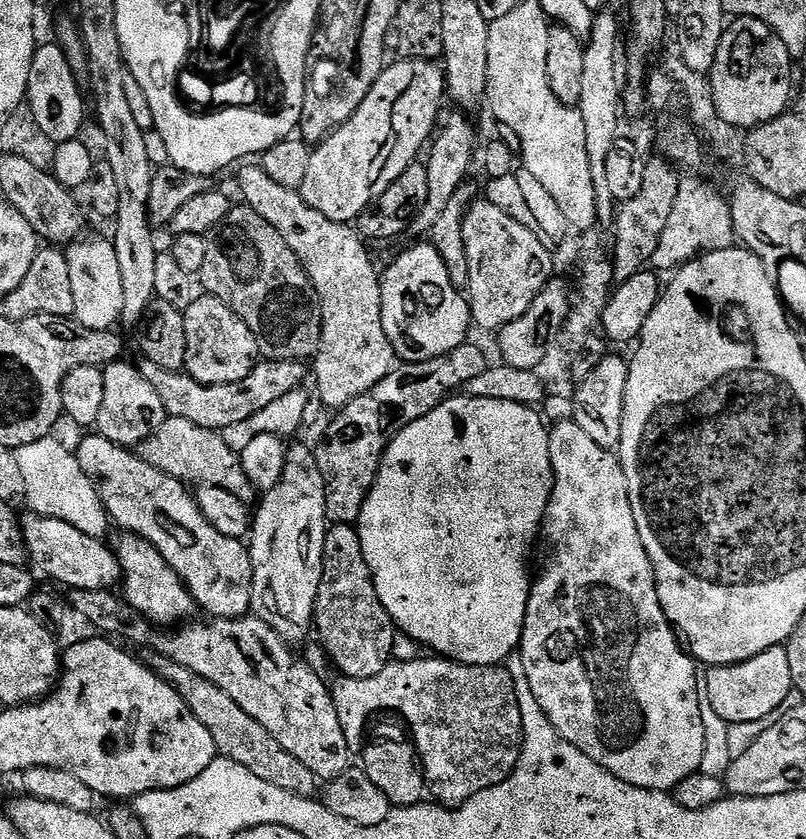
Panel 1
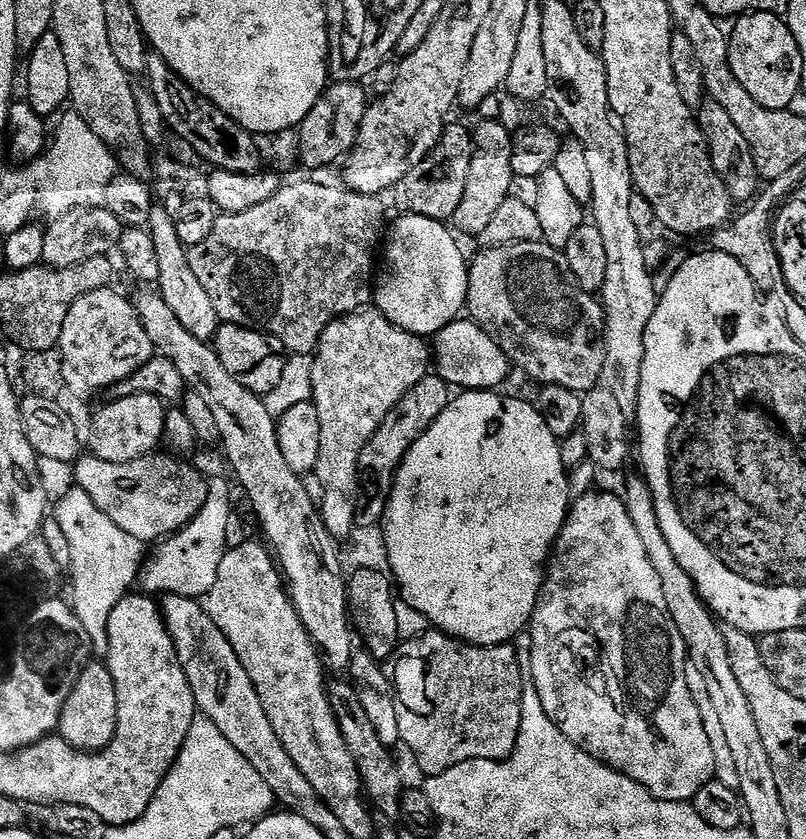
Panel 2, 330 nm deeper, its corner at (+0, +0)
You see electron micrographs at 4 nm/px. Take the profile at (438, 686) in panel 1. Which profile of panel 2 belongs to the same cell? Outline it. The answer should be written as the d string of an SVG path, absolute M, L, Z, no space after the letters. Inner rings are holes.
M429 630L425 636L419 636L413 640L405 640L401 643L390 668L390 676L396 685L396 699L398 701L398 730L403 747L408 747L416 755L416 764L424 771L425 777L437 776L450 766L458 766L458 762L470 762L471 760L507 760L520 737L522 726L522 698L524 697L524 685L526 683L526 670L518 662L518 654L511 643L498 646L478 646L477 644L461 643L452 636Z

